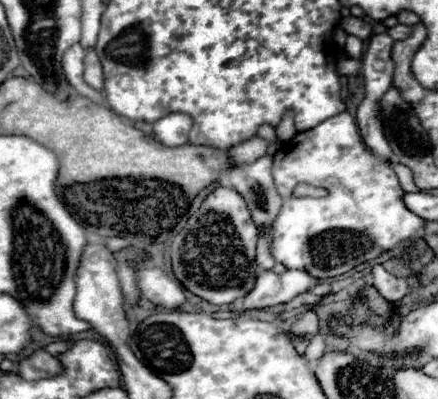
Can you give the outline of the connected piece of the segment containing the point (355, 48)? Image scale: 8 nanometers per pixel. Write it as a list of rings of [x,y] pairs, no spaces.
[[[349,35],[349,37],[347,37],[345,51],[347,51],[351,57],[359,59],[359,57],[363,55],[363,41],[361,41],[361,39],[357,39],[357,37],[353,37],[353,35]]]

